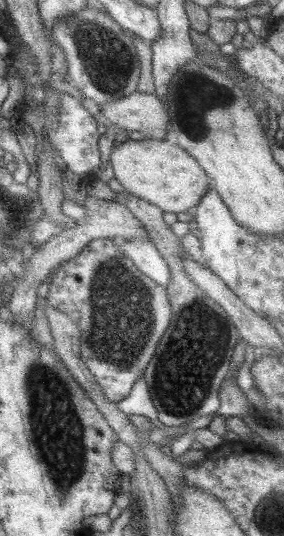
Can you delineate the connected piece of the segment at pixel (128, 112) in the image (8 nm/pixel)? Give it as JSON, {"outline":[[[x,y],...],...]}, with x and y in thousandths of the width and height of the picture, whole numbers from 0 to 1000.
{"outline":[[[479,170],[412,188],[349,196],[349,203],[423,241],[504,246],[528,259],[585,257],[595,213],[546,175]]]}

